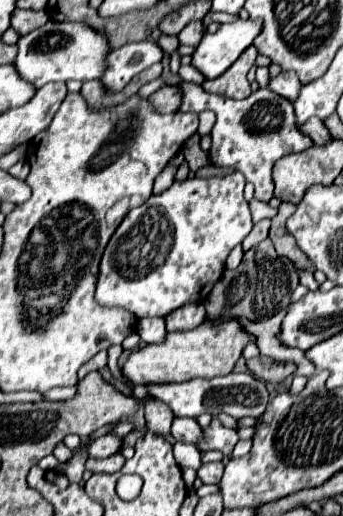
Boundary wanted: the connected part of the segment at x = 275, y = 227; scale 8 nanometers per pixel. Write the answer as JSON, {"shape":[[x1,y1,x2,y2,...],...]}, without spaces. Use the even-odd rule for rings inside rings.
{"shape":[[282,203,282,205,278,207,276,217,272,219,270,239,272,239,274,249,276,249,278,255,286,255,288,259,292,259,298,269,310,269,310,271,314,271,312,263,304,257,304,253,302,253,300,247,296,245,294,237,286,231,286,219,288,219,294,211,296,211,296,205,290,205,290,203]]}

